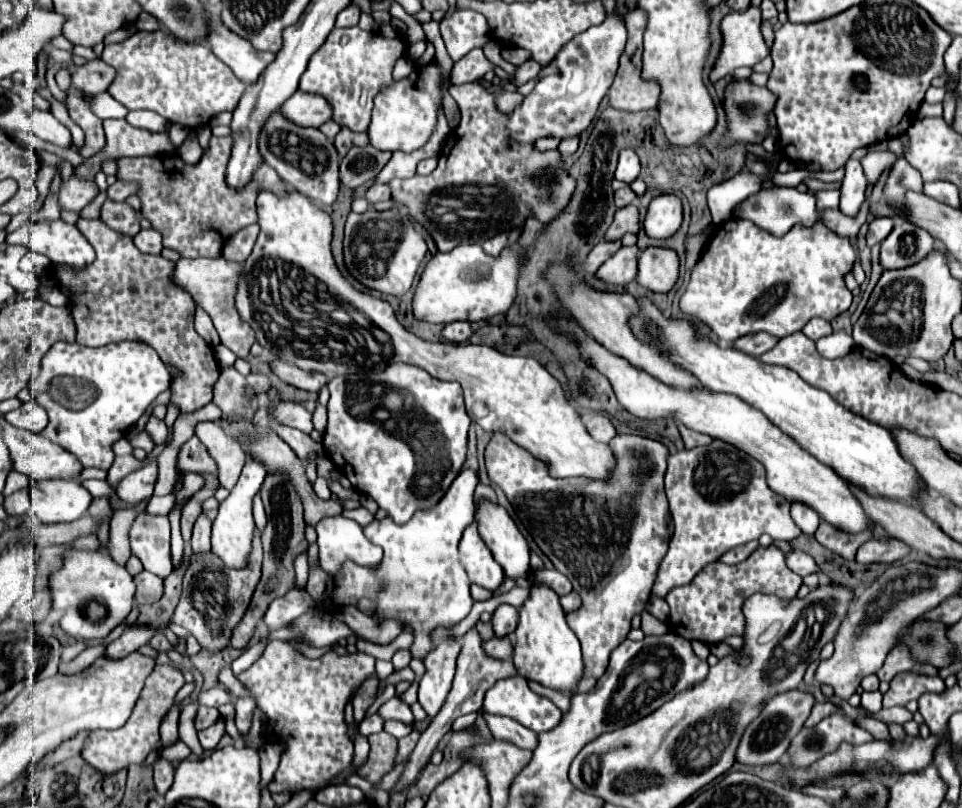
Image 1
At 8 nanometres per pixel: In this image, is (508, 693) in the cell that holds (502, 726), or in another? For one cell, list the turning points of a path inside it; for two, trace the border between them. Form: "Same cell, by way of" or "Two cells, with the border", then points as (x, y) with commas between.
Two cells, with the border (482, 708), (490, 714), (506, 715), (538, 734)

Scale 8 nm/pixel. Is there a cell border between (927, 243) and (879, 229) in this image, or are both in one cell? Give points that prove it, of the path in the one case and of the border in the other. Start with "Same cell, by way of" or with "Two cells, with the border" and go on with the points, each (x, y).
Two cells, with the border (881, 244), (889, 236), (889, 233), (891, 233), (891, 231), (893, 230), (895, 221)

